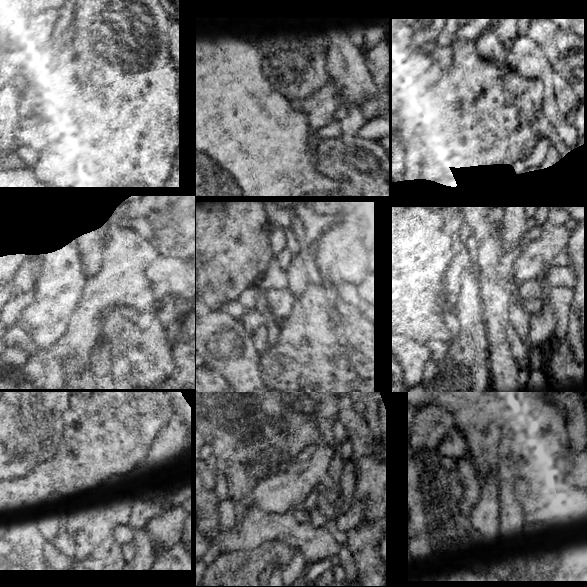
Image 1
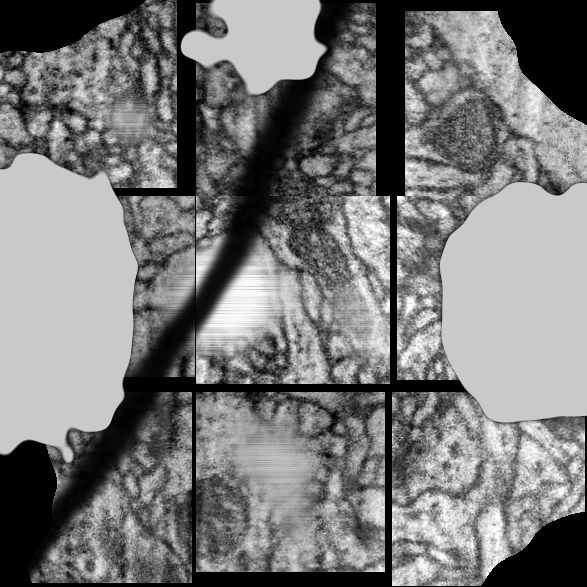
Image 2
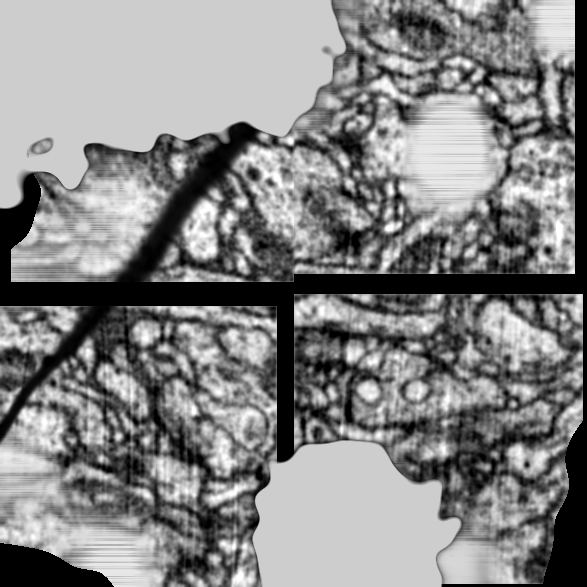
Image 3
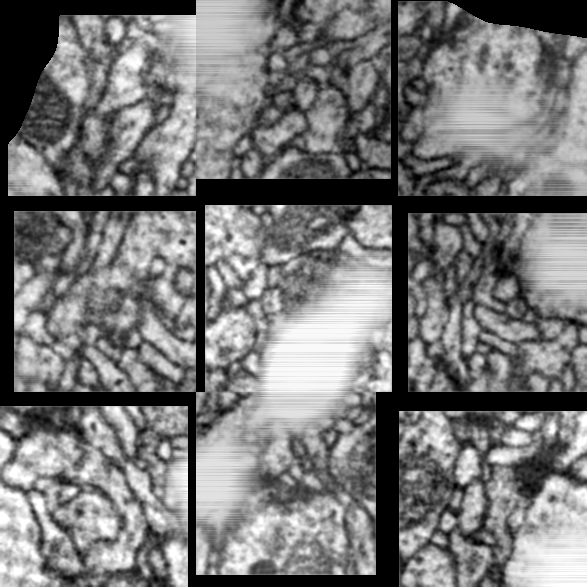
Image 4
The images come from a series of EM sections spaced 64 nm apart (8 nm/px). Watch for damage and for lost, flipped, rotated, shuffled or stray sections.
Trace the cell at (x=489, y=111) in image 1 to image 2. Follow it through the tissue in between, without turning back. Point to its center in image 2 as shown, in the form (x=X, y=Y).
(x=80, y=71)

